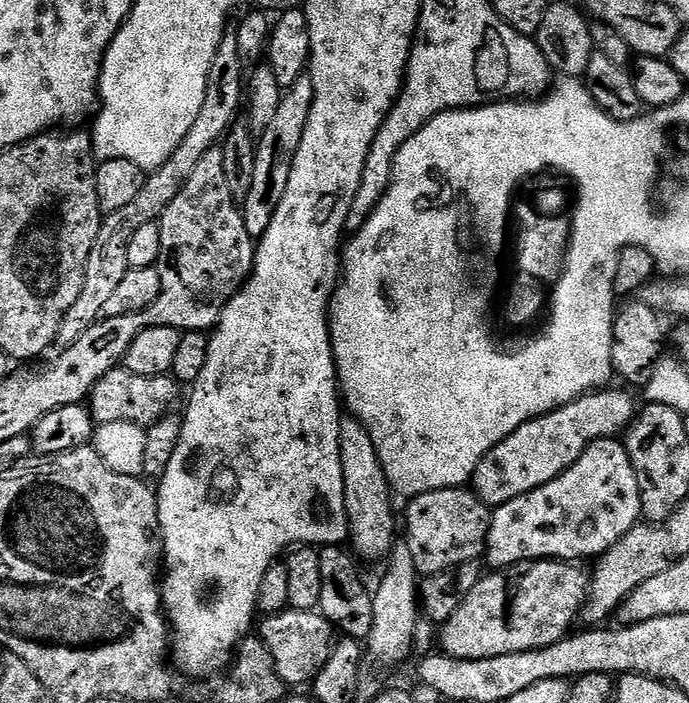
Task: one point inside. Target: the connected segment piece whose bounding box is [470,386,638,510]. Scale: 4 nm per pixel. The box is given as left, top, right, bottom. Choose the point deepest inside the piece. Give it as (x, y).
(540, 450)

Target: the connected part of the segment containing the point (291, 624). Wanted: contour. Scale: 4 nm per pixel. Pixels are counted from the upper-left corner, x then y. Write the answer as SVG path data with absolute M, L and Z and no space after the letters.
M290 607L282 612L265 615L263 619L258 624L258 635L263 640L266 650L270 650L274 658L274 666L285 684L289 686L311 685L322 670L322 666L326 666L326 658L332 652L334 643L332 623L321 616L319 611L307 612Z

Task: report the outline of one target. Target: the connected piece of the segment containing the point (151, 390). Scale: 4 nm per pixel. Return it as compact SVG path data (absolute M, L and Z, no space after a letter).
M123 366L111 368L94 386L91 396L86 404L92 414L92 419L97 425L110 422L130 422L137 424L142 429L148 429L151 424L158 423L173 411L182 392L181 385L167 376L143 376L134 374Z

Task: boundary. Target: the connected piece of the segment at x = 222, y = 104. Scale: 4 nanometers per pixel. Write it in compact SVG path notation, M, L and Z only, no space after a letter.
M235 30L225 31L222 42L214 54L214 62L210 62L210 74L206 78L206 98L202 98L202 110L198 110L198 118L194 118L194 126L186 130L186 138L162 162L160 168L153 168L147 173L142 191L138 198L134 198L122 210L114 210L107 213L101 219L98 238L94 238L94 246L90 250L90 258L86 262L86 282L82 286L82 294L74 301L74 306L66 310L66 318L58 330L56 344L67 346L74 343L90 326L100 319L102 306L114 294L114 289L122 283L128 273L130 262L129 247L130 237L134 230L147 224L155 224L159 221L161 214L178 198L182 186L194 174L198 161L206 155L206 150L217 147L228 134L228 129L237 123L236 111L241 111L246 100L246 70L242 66L242 58L238 58L238 34Z

